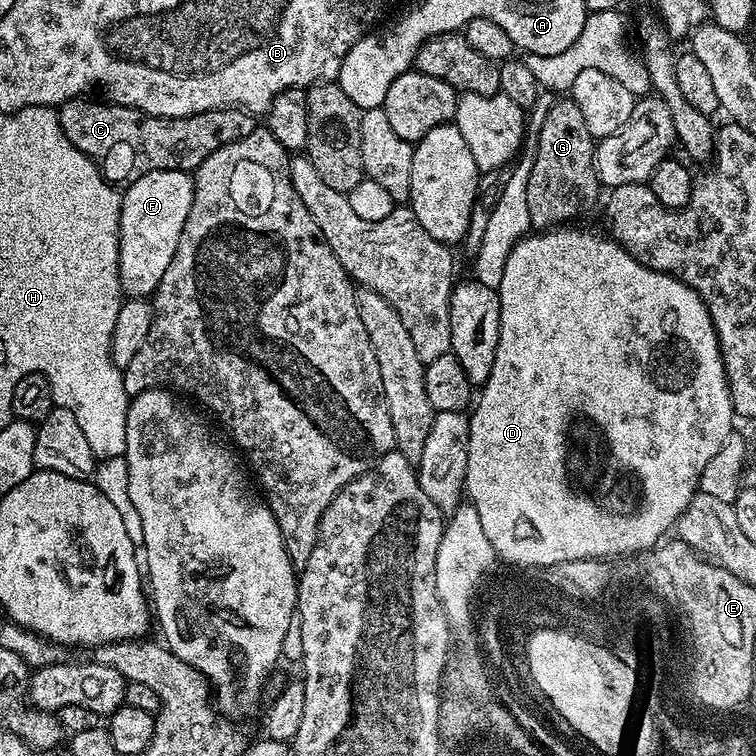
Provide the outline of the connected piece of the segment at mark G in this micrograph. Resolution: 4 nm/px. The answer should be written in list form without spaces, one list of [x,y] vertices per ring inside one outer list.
[[[560,98],[544,112],[534,145],[534,164],[526,187],[527,209],[533,229],[547,230],[572,222],[576,215],[602,192],[596,178],[596,144],[586,130],[582,110],[570,98]]]

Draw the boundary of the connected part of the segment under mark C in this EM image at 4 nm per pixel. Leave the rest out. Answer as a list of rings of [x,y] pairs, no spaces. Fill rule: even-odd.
[[[96,98],[68,100],[59,105],[58,115],[62,134],[66,134],[82,154],[89,156],[113,186],[133,184],[142,174],[154,170],[191,173],[202,166],[214,150],[238,142],[238,138],[246,138],[246,134],[258,126],[257,117],[242,108],[206,110],[202,114],[167,120],[164,116],[148,116],[137,108],[101,102]]]

